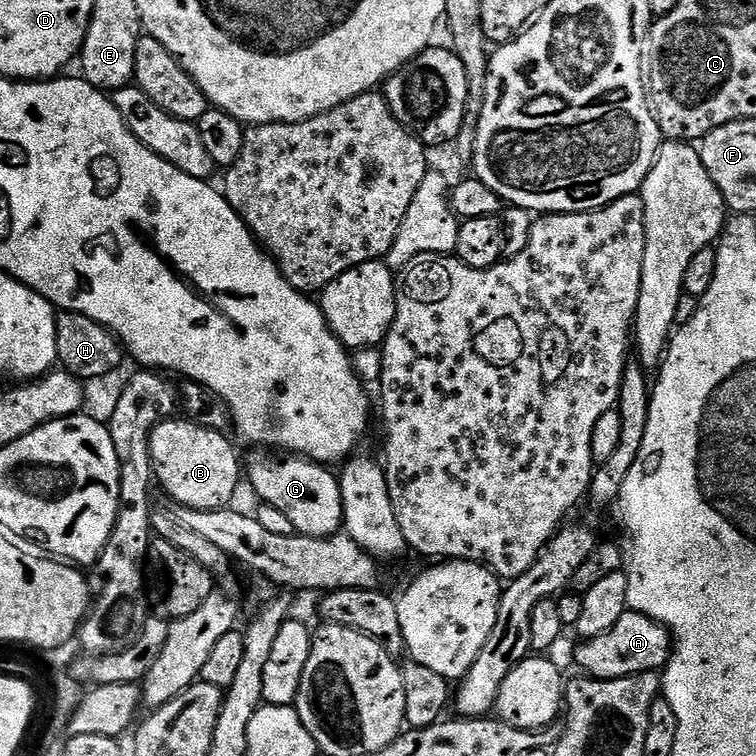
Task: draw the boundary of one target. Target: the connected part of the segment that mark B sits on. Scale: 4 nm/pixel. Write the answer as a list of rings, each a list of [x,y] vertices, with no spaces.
[[[169,418],[161,420],[152,431],[150,438],[150,454],[152,455],[152,470],[155,479],[164,487],[164,492],[172,500],[177,500],[180,508],[194,510],[214,510],[229,507],[234,488],[242,479],[242,460],[236,457],[236,448],[223,432],[215,432],[203,428],[187,418]]]

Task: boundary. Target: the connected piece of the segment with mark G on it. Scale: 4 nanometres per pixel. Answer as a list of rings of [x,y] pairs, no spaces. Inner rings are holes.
[[[256,450],[253,453],[246,460],[246,479],[253,484],[263,503],[276,507],[281,514],[286,514],[286,518],[290,518],[297,534],[326,538],[337,535],[343,529],[340,481],[331,467],[295,454],[281,458],[268,450]]]

